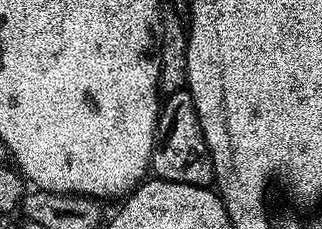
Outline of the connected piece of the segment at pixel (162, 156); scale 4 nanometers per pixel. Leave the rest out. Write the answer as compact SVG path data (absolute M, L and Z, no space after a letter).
M186 90L167 93L166 99L163 101L156 126L156 149L152 152L151 171L159 179L182 182L190 186L208 186L215 181L216 175L210 146L206 142L206 134L202 130L202 122L198 118L198 110L194 110L194 98Z

